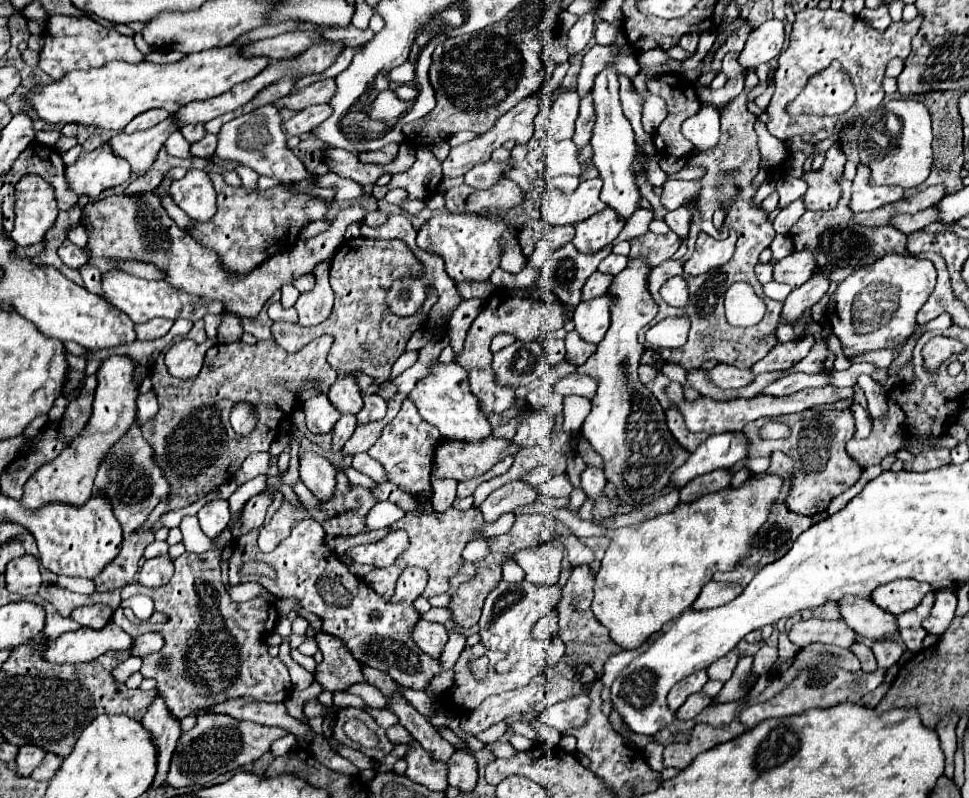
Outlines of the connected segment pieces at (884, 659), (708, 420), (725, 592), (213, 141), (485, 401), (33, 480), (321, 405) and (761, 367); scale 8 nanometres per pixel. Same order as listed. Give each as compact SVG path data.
M892 639L876 641L876 643L872 645L872 651L874 651L876 659L878 659L878 667L880 667L880 669L892 667L894 663L898 663L900 655L904 653L902 645L898 645L898 643L896 643L896 641L892 641Z
M658 375L652 383L646 385L654 395L656 399L660 401L660 405L664 409L668 409L670 405L676 405L682 415L684 415L684 421L686 421L686 427L692 431L692 433L708 433L708 435L714 435L714 433L724 433L724 431L740 431L746 423L750 421L756 421L760 417L776 417L776 415L784 415L784 413L798 413L804 411L804 409L810 409L814 405L820 405L820 403L836 403L836 401L842 401L842 399L854 399L854 389L852 387L844 387L844 389L838 389L838 387L818 387L818 389L802 389L802 391L796 391L792 395L784 395L784 397L774 397L774 395L756 395L752 399L730 399L730 401L714 401L710 397L700 397L696 401L684 401L682 397L682 387L680 383L672 383L666 375Z
M710 581L704 585L704 589L700 591L698 599L692 603L694 611L702 611L702 609L714 609L720 605L726 605L728 601L732 601L736 595L742 593L742 585L738 583L716 583Z
M208 133L204 139L200 139L198 143L192 145L192 153L194 153L196 157L210 157L210 155L214 155L214 147L216 147L216 145L218 145L216 135L214 135L214 133Z
M536 285L532 289L506 289L504 293L494 293L488 299L488 303L482 307L478 317L466 331L464 351L456 357L456 363L468 371L472 393L482 401L482 411L486 415L490 415L492 411L502 413L516 399L514 387L498 387L498 383L494 383L492 351L490 351L492 337L496 333L512 333L520 341L534 341L558 331L562 325L564 325L562 303L558 303L554 295L548 295L548 289L544 285Z
M110 355L102 361L96 377L98 387L92 403L92 417L86 429L66 445L66 449L50 463L42 465L24 485L22 505L28 509L36 509L50 501L62 503L84 503L92 495L92 485L96 471L104 459L104 455L118 443L118 439L130 429L136 419L136 399L138 399L138 383L134 381L136 363L130 355Z
M324 393L310 397L302 409L306 413L306 425L312 433L330 431L334 423L340 419L340 413L336 411L336 407L330 403L330 399Z
M810 333L796 343L778 343L764 359L760 359L750 367L750 373L756 377L760 373L790 369L794 363L804 359L812 347L814 347L814 335Z

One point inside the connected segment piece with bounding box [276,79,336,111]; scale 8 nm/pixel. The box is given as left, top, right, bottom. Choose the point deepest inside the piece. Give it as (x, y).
(320, 92)

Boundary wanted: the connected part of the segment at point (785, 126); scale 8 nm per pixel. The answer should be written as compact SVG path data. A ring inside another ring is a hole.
M802 9L796 13L796 21L792 25L792 35L788 41L788 47L780 53L778 57L778 69L774 71L775 92L772 101L767 106L768 131L786 141L794 135L804 135L804 133L818 133L824 129L828 137L834 137L836 125L840 119L846 119L848 125L854 125L866 111L876 109L882 99L884 99L884 89L882 89L882 79L884 71L890 59L906 59L910 55L910 41L918 33L918 27L922 25L922 15L918 15L912 21L898 21L890 23L886 31L878 31L870 25L866 25L860 17L848 15L842 9ZM832 59L838 59L842 67L852 75L852 81L856 85L856 103L850 107L850 111L842 117L820 117L820 115L788 115L784 111L788 103L794 100L803 87L806 85L810 75L816 71L828 67Z

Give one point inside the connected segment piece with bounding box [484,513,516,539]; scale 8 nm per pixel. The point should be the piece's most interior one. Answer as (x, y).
(504, 524)

